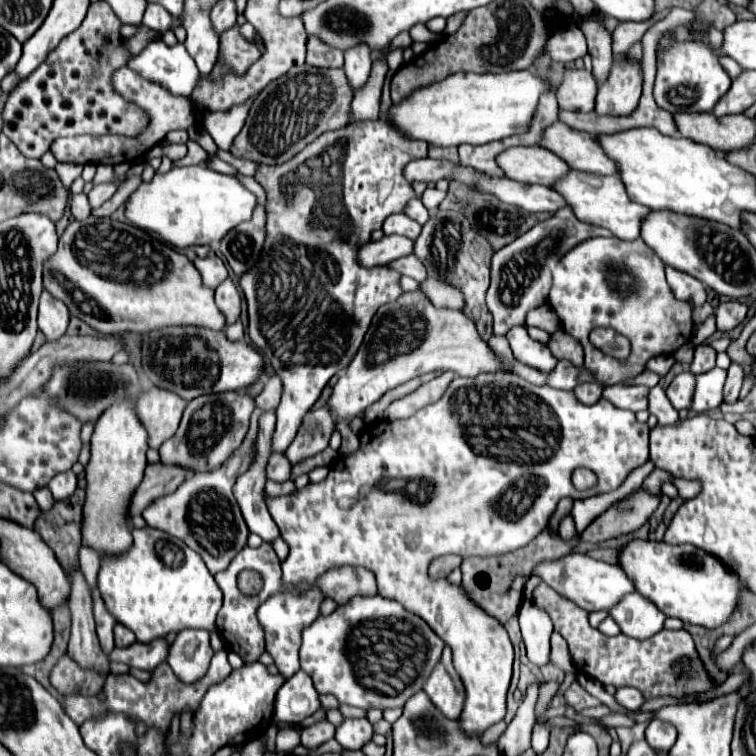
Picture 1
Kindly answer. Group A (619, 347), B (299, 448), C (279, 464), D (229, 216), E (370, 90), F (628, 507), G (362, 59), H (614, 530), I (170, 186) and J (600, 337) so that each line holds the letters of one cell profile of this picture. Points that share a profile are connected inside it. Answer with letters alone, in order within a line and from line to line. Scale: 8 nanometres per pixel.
A J
B
C
D I
E
F H
G

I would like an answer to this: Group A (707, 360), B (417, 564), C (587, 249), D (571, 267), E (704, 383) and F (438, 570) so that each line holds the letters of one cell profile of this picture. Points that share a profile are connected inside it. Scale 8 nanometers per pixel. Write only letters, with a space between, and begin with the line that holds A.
A
B
C D
E
F

